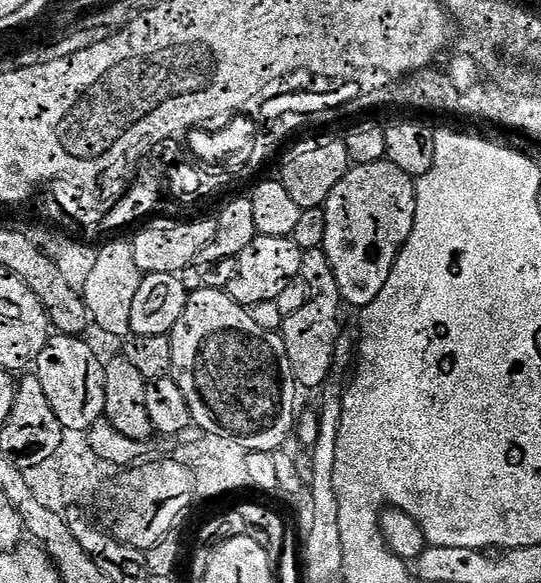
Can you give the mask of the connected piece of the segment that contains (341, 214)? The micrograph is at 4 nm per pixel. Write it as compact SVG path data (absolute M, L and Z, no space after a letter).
M387 158L369 164L357 164L349 167L347 174L338 182L338 186L334 186L334 190L322 206L323 212L324 242L322 242L322 249L329 258L329 264L340 291L340 299L345 305L353 304L356 310L363 310L366 306L370 306L370 302L374 302L374 298L378 298L378 294L382 294L382 286L386 286L386 278L390 278L390 270L394 266L402 246L410 238L410 230L414 226L414 218L416 217L416 180L404 173L398 166L394 166L391 160Z

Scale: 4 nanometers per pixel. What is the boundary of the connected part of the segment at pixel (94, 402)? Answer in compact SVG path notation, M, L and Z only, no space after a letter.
M56 334L49 339L36 360L34 375L42 382L42 390L46 390L46 398L50 398L54 414L58 414L58 422L91 428L101 423L106 402L104 365L84 338Z

